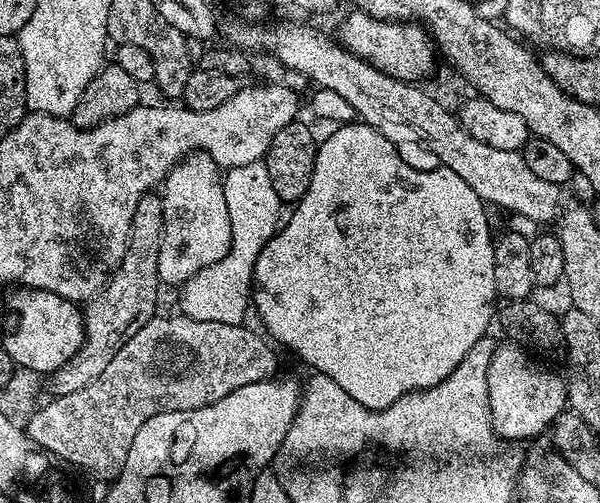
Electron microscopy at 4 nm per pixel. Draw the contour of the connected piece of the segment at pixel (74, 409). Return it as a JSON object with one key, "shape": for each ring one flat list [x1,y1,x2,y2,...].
{"shape":[[185,316,162,317,148,320,148,324,144,324,144,328,140,328,140,332,136,332,136,336,132,336,120,352,116,352,112,364,108,364,108,368,104,368,92,384,80,388,80,392,51,397,46,407,38,408,31,416,34,438,47,443,59,454,82,462,82,465,93,466,104,474,118,474,128,460,128,448,132,448,132,440,136,440,136,432,140,432,144,420,152,420,152,416,160,412,211,406,238,388,265,382,279,373,278,362,274,359,275,347,257,329,249,330,249,325,233,326,212,320,192,320]]}

